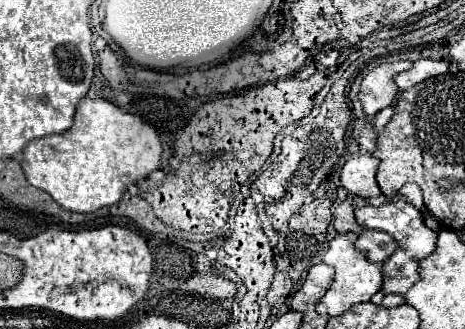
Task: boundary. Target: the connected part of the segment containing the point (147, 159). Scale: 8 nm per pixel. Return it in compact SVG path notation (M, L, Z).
M85 97L77 103L73 125L65 133L45 135L25 145L23 173L33 187L47 191L63 209L75 213L91 213L101 207L117 203L121 195L127 191L129 183L137 183L139 179L145 179L151 171L159 169L161 151L163 147L161 147L159 133L141 117L121 111L111 101Z

